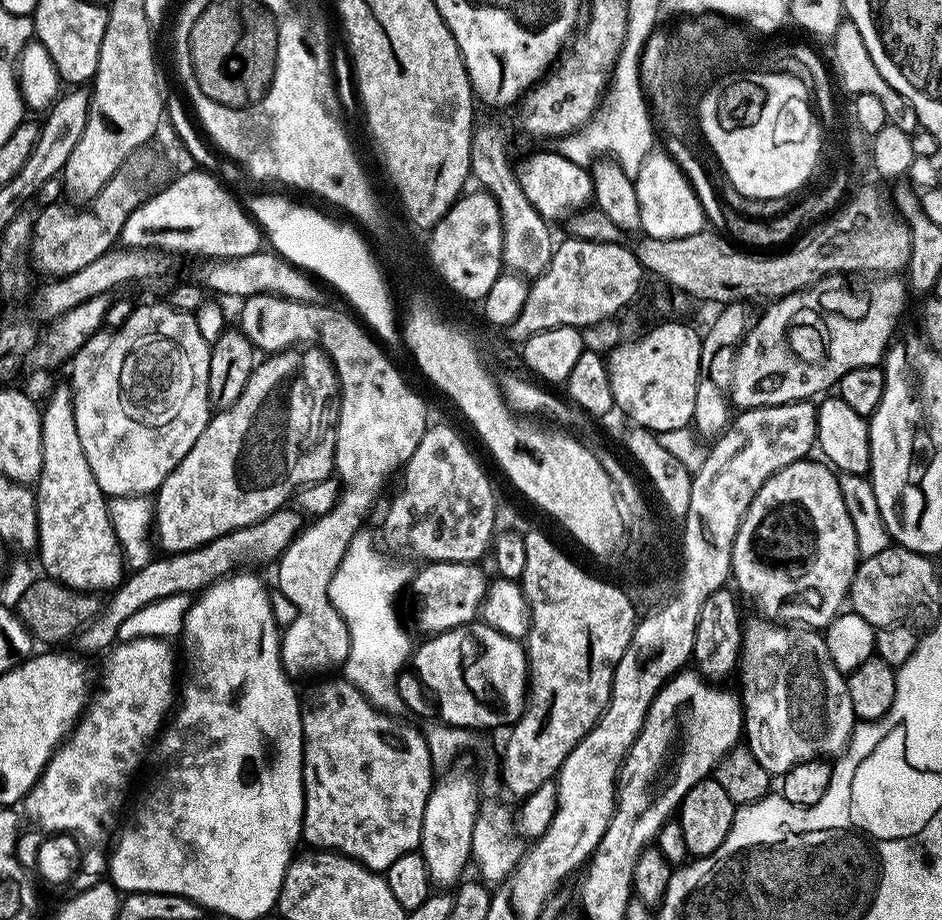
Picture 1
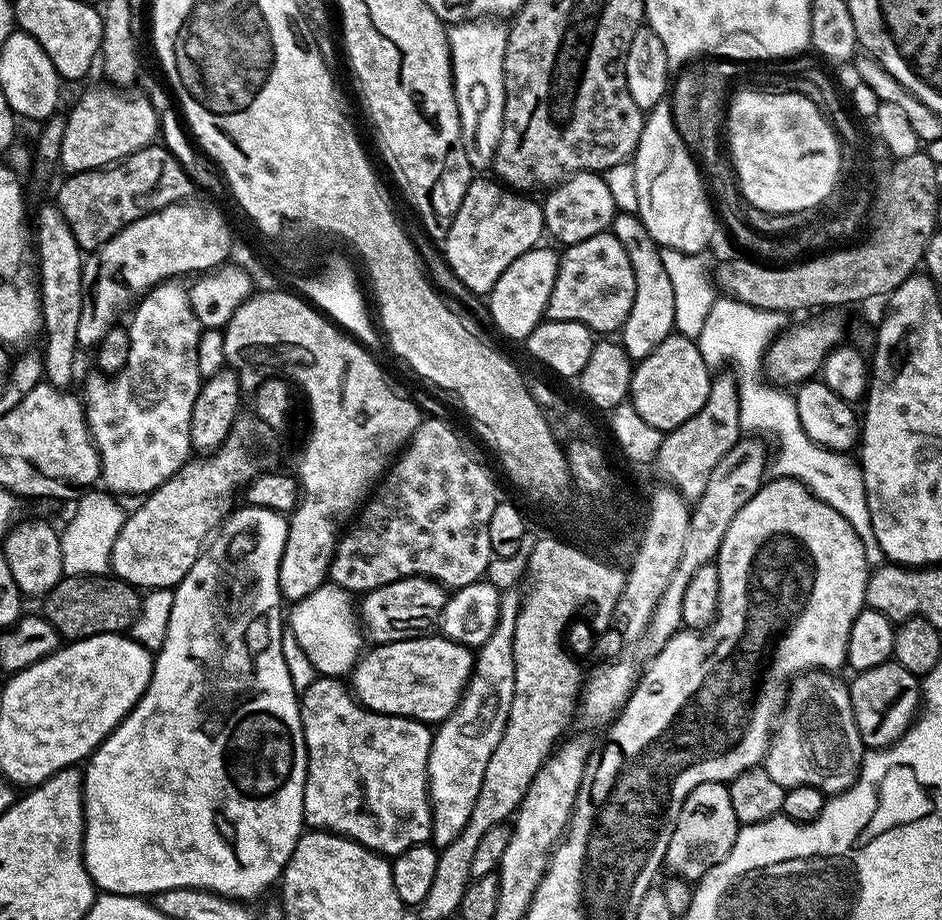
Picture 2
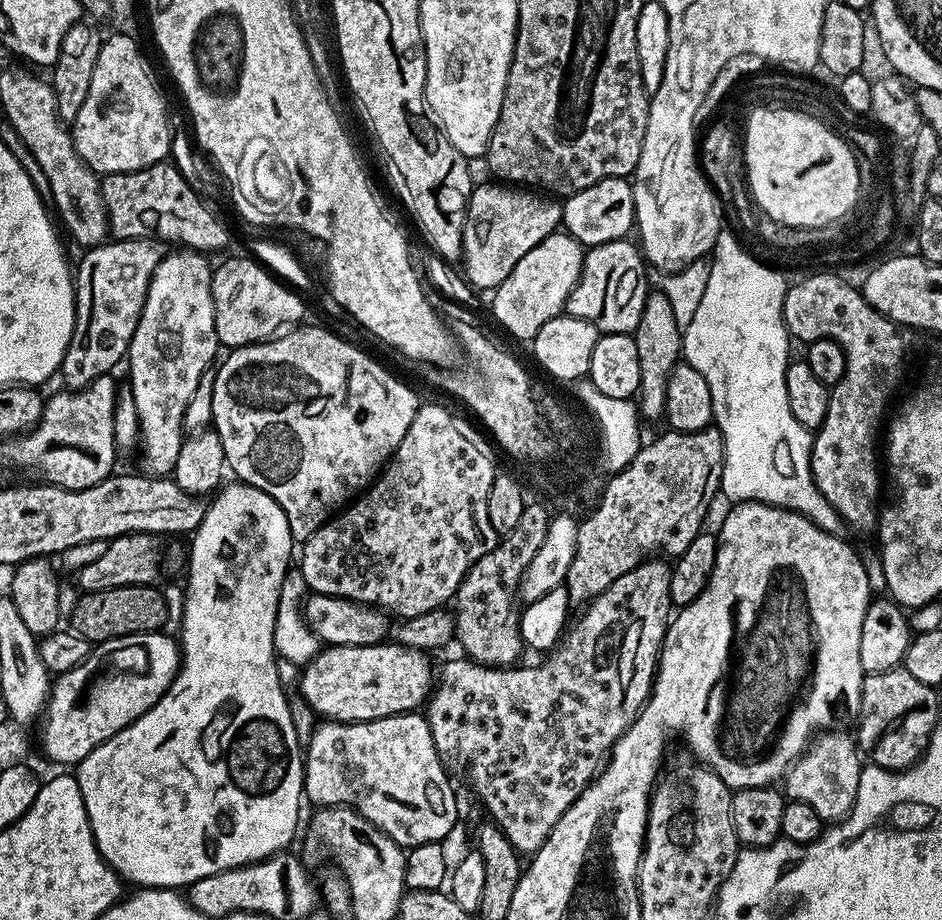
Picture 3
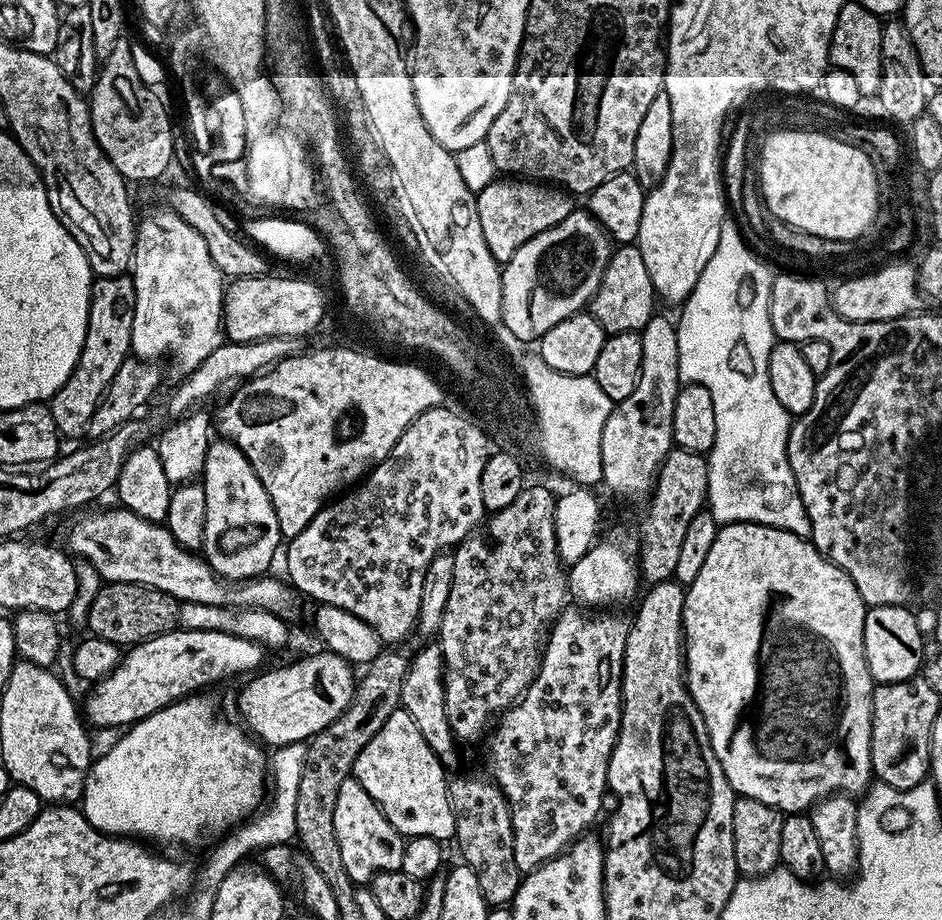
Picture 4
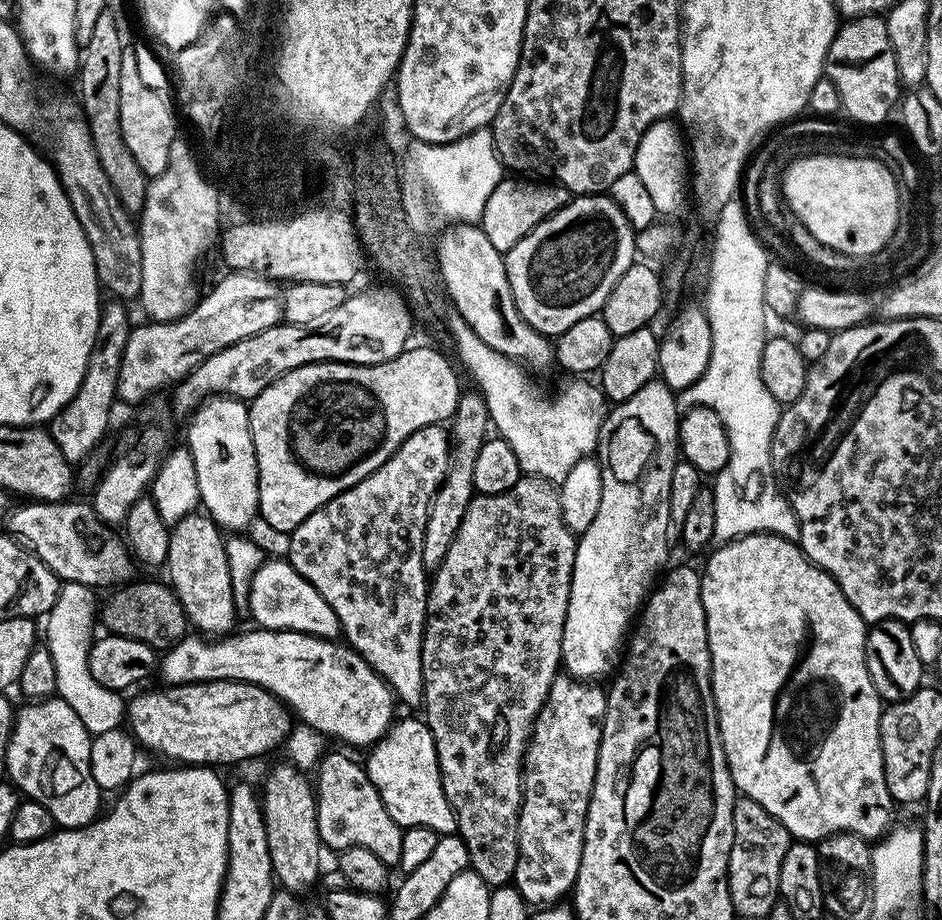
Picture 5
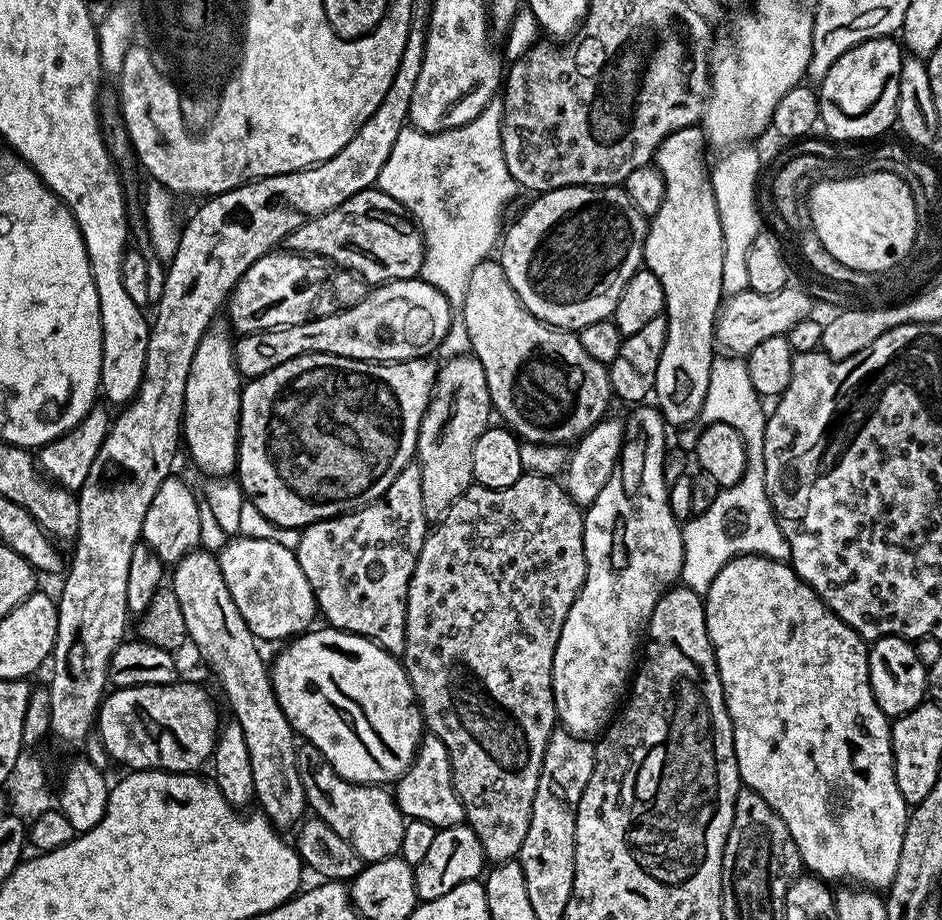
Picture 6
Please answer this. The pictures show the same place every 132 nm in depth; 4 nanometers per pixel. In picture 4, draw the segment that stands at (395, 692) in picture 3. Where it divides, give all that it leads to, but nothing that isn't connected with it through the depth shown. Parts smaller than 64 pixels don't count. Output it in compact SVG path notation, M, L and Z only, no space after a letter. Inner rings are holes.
M320 650L317 656L308 656L285 668L272 668L269 672L263 672L253 675L249 679L253 680L241 690L239 719L255 739L273 749L281 748L283 744L299 744L311 740L326 726L330 726L330 722L337 720L352 705L352 698L356 695L358 680L355 675L352 677L353 665L327 650Z

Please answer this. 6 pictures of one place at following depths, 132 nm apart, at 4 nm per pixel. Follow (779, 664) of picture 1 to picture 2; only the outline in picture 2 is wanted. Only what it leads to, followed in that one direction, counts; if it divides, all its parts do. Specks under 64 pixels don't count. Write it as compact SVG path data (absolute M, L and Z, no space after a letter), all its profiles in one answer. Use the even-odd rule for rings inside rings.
M828 670L801 672L791 681L784 711L773 731L762 767L778 786L814 786L819 792L844 792L857 778L866 751L854 726L848 684Z

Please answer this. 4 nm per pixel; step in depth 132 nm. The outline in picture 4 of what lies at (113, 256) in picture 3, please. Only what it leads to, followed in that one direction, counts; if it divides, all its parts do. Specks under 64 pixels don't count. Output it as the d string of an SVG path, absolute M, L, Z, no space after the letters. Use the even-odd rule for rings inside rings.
M131 275L101 276L93 279L92 301L88 311L86 338L78 362L66 378L66 382L54 393L50 401L50 411L54 426L61 437L76 436L92 422L92 415L101 400L108 393L108 387L118 374L118 366L129 359L132 352L132 327L134 326L134 286Z

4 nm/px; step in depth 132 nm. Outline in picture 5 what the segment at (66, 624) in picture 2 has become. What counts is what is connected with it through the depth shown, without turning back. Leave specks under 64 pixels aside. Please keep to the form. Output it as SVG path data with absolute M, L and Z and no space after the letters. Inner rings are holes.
M140 580L125 583L117 587L108 601L103 601L98 612L98 620L104 624L109 633L122 638L134 638L138 642L146 642L146 646L157 650L167 650L184 639L189 631L188 616L175 592L167 583L159 584L156 580Z

